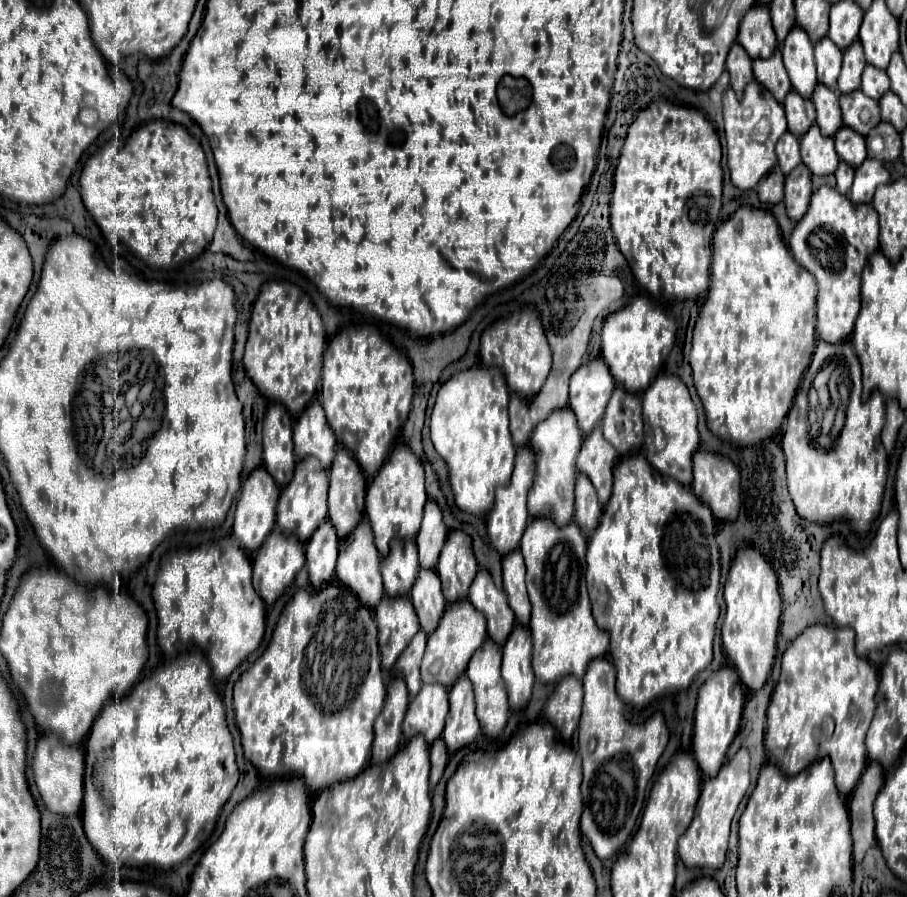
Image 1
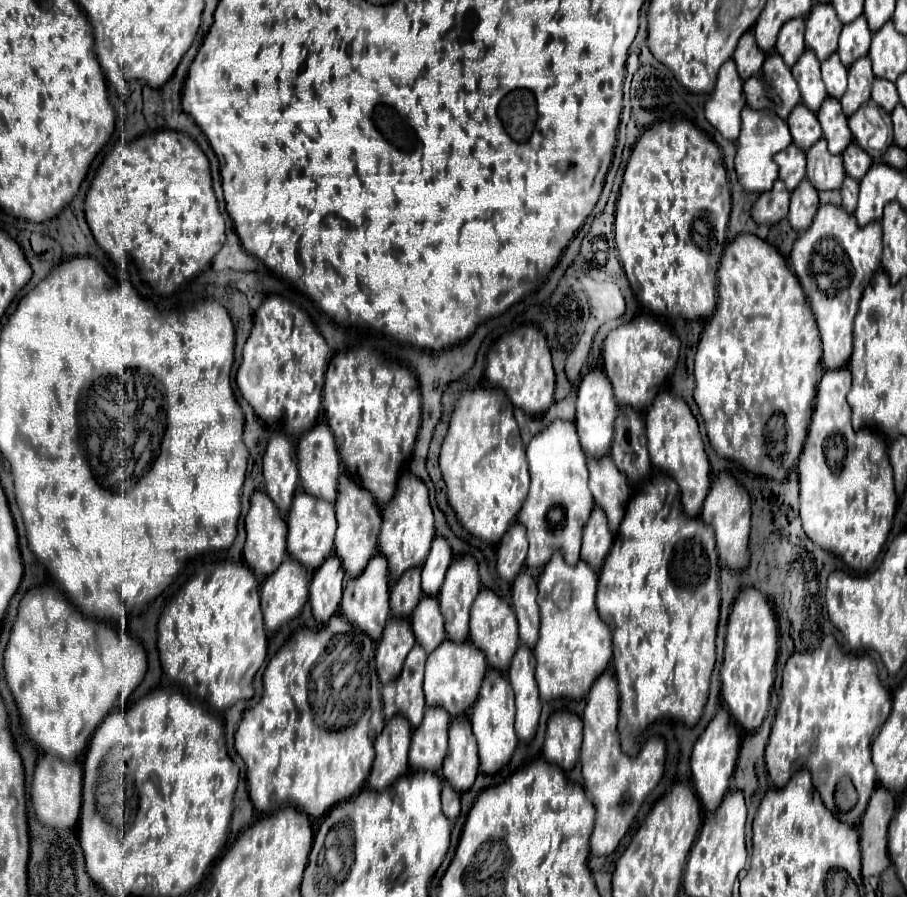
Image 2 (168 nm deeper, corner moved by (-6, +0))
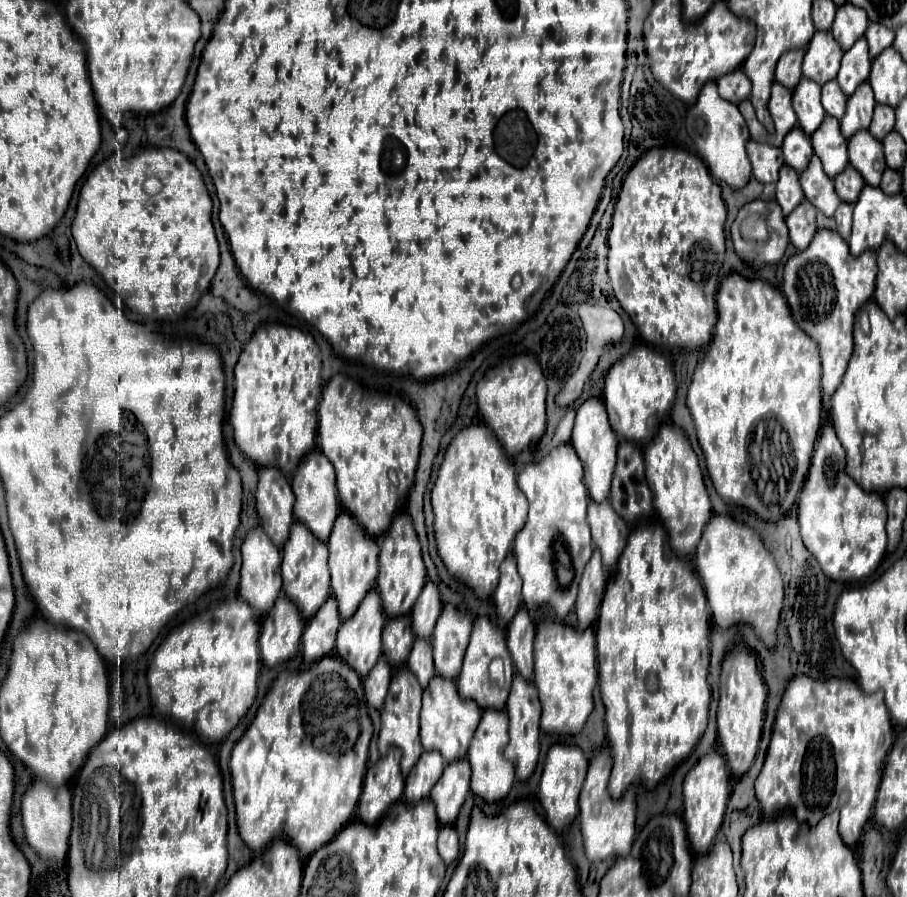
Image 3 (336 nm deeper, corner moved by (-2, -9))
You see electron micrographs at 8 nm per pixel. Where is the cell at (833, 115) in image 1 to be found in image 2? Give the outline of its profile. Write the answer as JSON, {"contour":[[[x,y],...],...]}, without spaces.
{"contour":[[[826,98],[822,108],[816,112],[824,138],[828,142],[828,150],[832,154],[842,154],[848,144],[854,140],[850,128],[848,128],[848,116],[842,112],[842,106],[836,98]]]}

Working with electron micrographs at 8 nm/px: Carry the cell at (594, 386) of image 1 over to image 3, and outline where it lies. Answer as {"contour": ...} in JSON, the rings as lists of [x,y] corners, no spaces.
{"contour":[[[588,397],[578,407],[576,425],[574,425],[574,433],[572,433],[570,445],[574,447],[574,451],[578,453],[580,461],[584,463],[584,481],[588,485],[590,497],[594,501],[604,501],[610,495],[610,481],[612,481],[612,473],[614,473],[614,467],[616,467],[618,437],[614,435],[610,423],[608,423],[606,407],[604,407],[604,401],[600,397]]]}

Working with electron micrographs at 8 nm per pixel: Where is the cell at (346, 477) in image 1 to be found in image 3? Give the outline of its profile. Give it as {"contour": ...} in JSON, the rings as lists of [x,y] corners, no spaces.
{"contour":[[[340,511],[328,539],[328,549],[330,549],[328,565],[332,575],[330,583],[332,593],[338,599],[340,617],[348,619],[356,611],[364,595],[372,589],[374,579],[378,575],[378,543],[376,539],[370,539],[370,535],[366,535],[366,531],[362,531],[362,527],[358,527],[358,523],[354,523],[350,515],[346,515],[346,511]]]}

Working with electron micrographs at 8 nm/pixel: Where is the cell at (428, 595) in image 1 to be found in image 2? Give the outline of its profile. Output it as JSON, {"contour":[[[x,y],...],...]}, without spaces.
{"contour":[[[422,596],[422,602],[418,602],[418,610],[414,610],[410,618],[410,624],[416,644],[420,644],[426,654],[434,652],[446,640],[444,618],[440,614],[436,596]]]}

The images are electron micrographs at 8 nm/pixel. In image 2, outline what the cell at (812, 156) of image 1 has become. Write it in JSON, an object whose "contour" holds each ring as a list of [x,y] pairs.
{"contour":[[[818,140],[808,152],[808,180],[816,190],[840,190],[846,178],[842,156],[834,156],[826,148],[826,140]]]}

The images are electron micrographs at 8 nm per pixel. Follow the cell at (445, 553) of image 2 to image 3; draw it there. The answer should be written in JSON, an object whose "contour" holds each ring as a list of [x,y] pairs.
{"contour":[[[426,579],[424,589],[418,597],[418,603],[412,609],[412,629],[414,629],[414,633],[420,635],[420,637],[430,637],[440,611],[442,611],[440,591],[430,579]]]}

